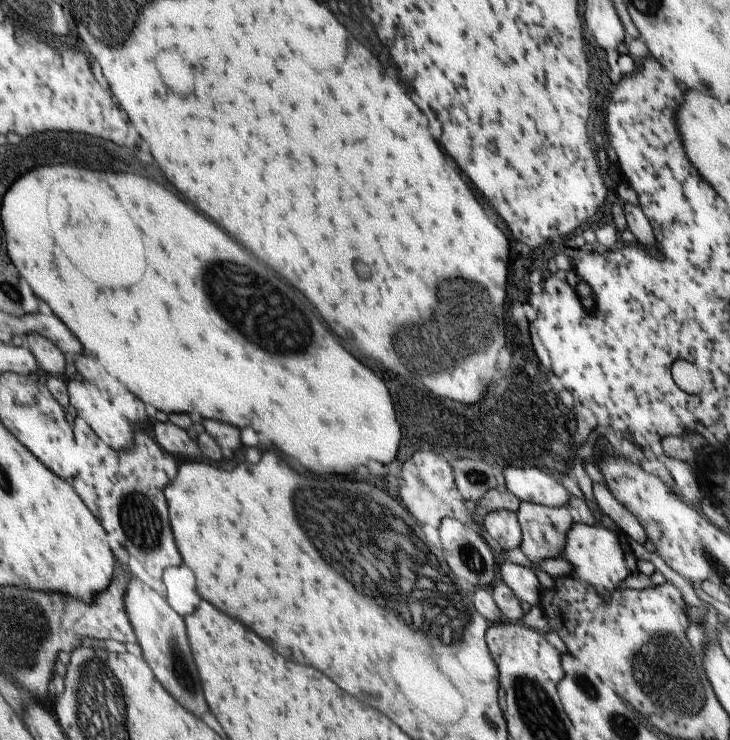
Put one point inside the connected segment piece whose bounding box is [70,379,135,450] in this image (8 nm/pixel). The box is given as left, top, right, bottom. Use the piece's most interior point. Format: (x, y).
(94, 405)

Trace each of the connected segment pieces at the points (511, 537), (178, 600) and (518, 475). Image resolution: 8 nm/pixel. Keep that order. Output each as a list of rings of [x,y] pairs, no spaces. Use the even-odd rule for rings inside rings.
[[[500,509],[489,512],[479,522],[503,550],[518,548],[523,541],[522,528],[516,513]]]
[[[188,565],[172,567],[167,570],[164,582],[167,586],[167,599],[172,606],[185,617],[198,608],[198,594],[194,574],[188,570]]]
[[[538,467],[506,468],[507,489],[520,502],[538,503],[549,507],[568,505],[570,494],[556,477]]]

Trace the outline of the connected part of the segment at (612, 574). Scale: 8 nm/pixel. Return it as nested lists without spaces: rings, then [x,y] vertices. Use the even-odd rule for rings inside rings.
[[[577,518],[577,521],[574,522],[572,528],[567,532],[566,540],[562,558],[568,560],[574,567],[575,572],[570,576],[574,579],[580,579],[582,582],[590,583],[600,594],[606,594],[607,592],[612,592],[614,589],[618,589],[618,586],[630,576],[630,570],[626,566],[624,548],[620,544],[618,536],[614,532],[610,532],[610,529],[606,527],[602,528],[602,525],[598,524],[588,526],[580,524]]]

